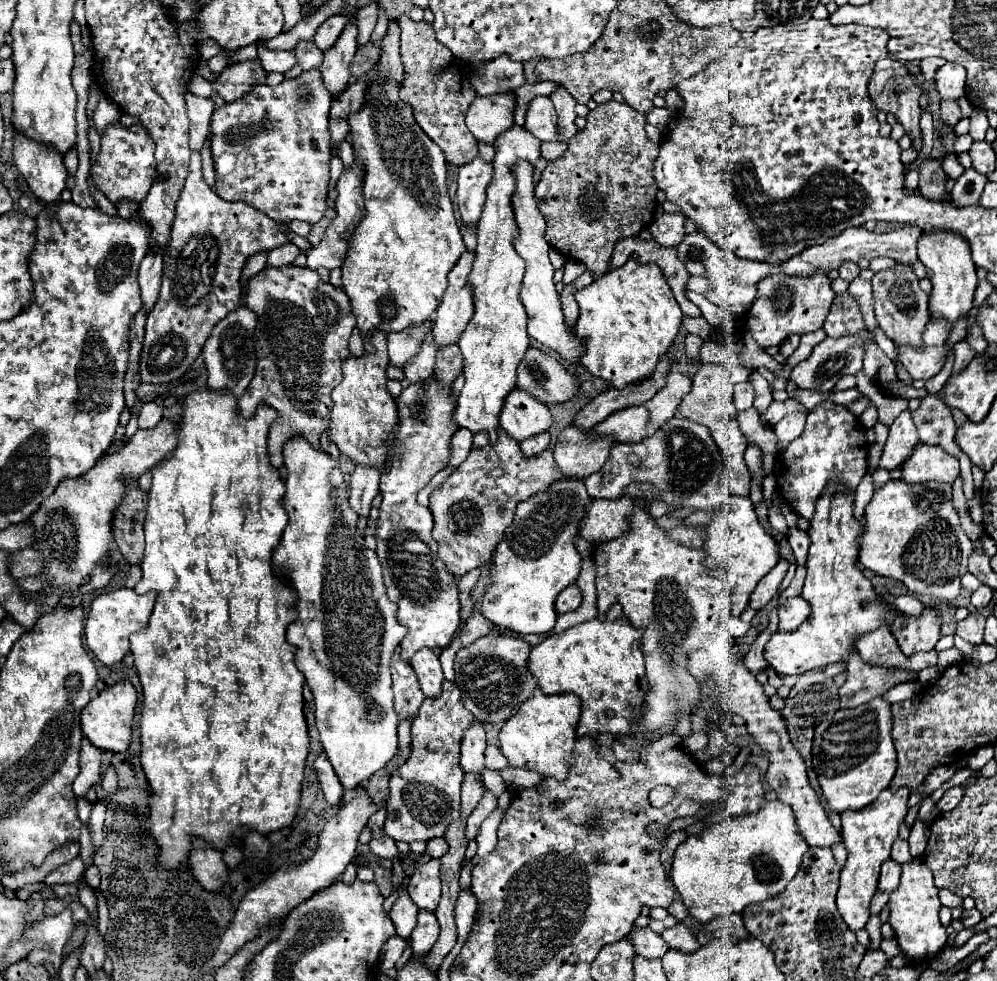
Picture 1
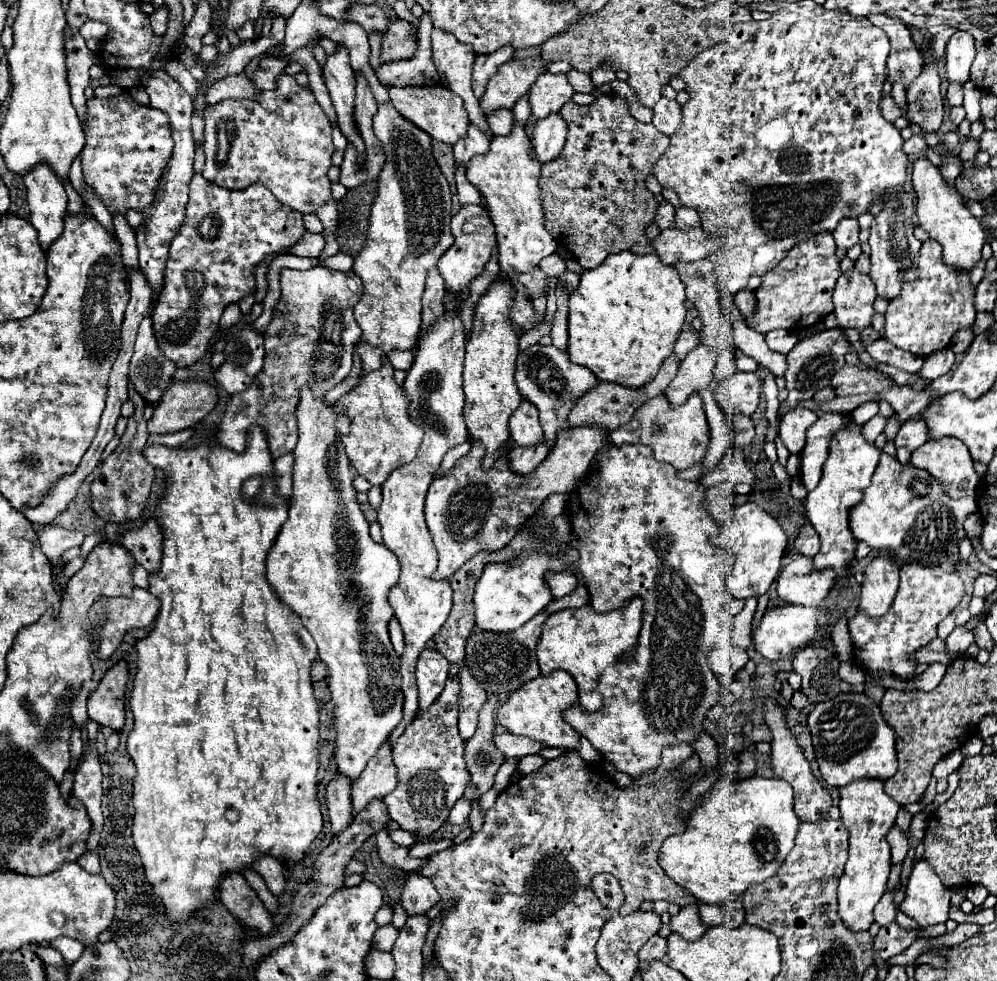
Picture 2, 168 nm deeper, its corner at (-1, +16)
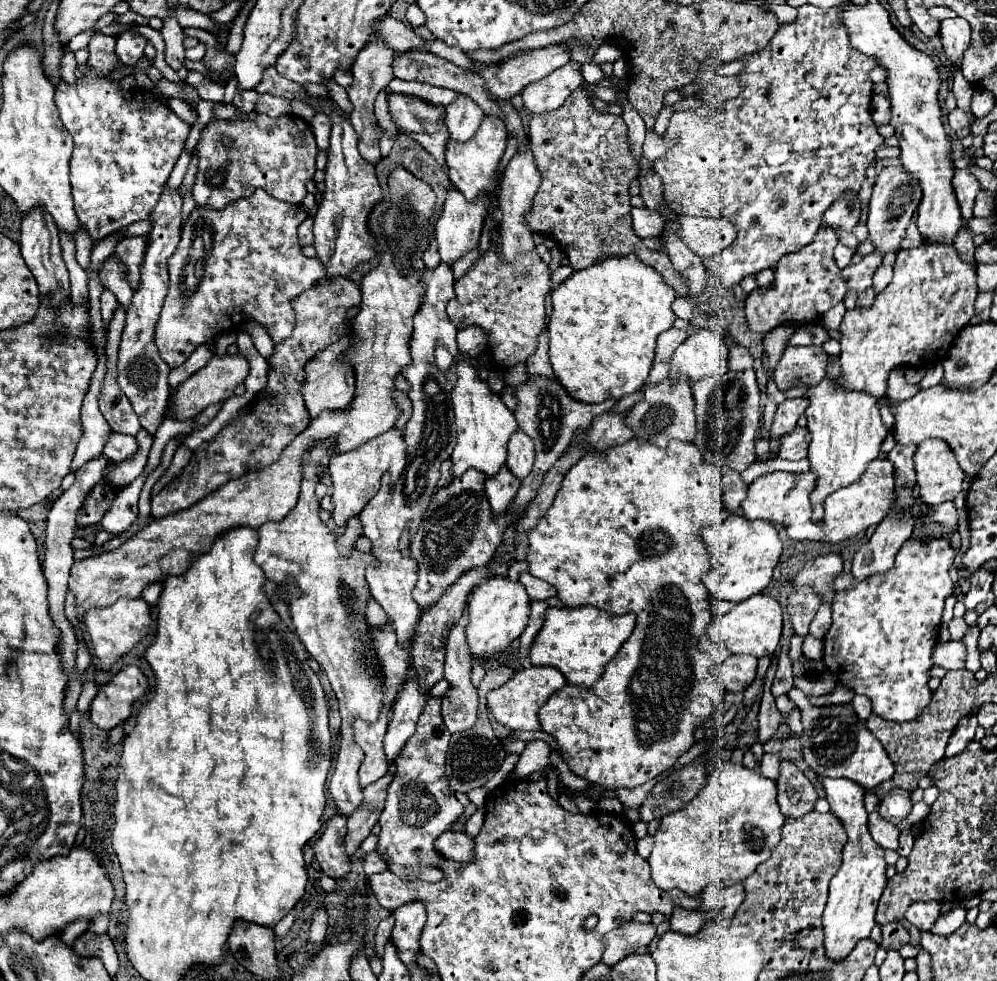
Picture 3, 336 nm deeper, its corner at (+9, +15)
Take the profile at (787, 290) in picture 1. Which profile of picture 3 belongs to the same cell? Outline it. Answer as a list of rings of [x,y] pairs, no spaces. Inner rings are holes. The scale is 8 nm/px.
[[[820,229],[816,239],[800,249],[798,253],[790,253],[778,261],[776,281],[772,289],[754,289],[746,301],[746,319],[748,327],[758,333],[768,333],[782,323],[800,323],[808,325],[818,321],[830,307],[838,305],[846,295],[846,283],[842,279],[842,271],[834,261],[834,247],[838,245],[838,237],[830,229]]]

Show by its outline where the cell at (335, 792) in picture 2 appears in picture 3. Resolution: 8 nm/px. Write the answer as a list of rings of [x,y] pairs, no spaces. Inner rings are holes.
[[[336,815],[332,821],[328,821],[322,837],[314,845],[322,871],[336,881],[350,873],[350,855],[344,849],[344,837],[346,819],[342,815]]]

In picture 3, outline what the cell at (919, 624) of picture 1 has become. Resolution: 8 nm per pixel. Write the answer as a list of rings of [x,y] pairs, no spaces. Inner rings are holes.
[[[912,537],[900,547],[894,567],[888,573],[880,573],[864,581],[854,579],[850,589],[834,595],[832,625],[824,635],[822,661],[838,685],[852,689],[856,695],[866,695],[872,701],[872,713],[882,719],[914,721],[932,701],[928,679],[930,669],[934,667],[932,653],[938,643],[944,599],[954,591],[954,583],[948,573],[952,559],[954,549],[948,539]]]

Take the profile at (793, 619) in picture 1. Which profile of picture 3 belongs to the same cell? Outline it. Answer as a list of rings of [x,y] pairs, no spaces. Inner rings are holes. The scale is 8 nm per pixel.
[[[828,553],[822,557],[816,557],[804,565],[804,569],[794,579],[794,589],[800,589],[804,585],[814,587],[820,597],[828,603],[834,599],[832,581],[836,575],[842,573],[842,557],[840,553]]]

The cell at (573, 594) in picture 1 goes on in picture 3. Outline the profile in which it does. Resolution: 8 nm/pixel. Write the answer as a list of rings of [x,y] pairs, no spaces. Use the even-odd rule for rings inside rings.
[[[520,573],[520,583],[526,587],[526,593],[528,597],[534,601],[534,599],[550,599],[550,597],[556,597],[554,593],[554,587],[552,585],[546,585],[542,579],[536,579],[532,577],[530,573]]]

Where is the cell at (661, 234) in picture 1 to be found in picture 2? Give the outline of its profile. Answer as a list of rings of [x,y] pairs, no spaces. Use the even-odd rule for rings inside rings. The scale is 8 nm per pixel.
[[[662,202],[660,208],[658,208],[658,212],[656,212],[654,222],[658,224],[660,230],[672,228],[672,226],[674,226],[674,214],[676,214],[676,208],[674,208],[670,202]]]

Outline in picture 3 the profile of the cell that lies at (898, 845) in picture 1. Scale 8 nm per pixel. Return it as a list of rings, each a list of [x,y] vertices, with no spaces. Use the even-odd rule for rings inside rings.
[[[892,789],[880,803],[880,815],[894,825],[906,819],[910,811],[912,811],[910,791],[904,791],[904,789]]]

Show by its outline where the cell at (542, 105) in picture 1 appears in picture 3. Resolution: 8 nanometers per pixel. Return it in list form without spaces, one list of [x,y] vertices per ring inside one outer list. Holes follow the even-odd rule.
[[[570,61],[568,65],[546,75],[542,81],[530,83],[522,91],[524,107],[530,113],[546,113],[546,111],[558,109],[566,101],[566,97],[582,83],[584,83],[584,77],[580,73],[580,65]]]

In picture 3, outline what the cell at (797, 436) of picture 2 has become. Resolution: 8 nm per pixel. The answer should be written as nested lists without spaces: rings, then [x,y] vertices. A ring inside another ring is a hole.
[[[798,427],[794,433],[790,433],[790,437],[782,437],[782,459],[790,459],[790,461],[800,461],[808,457],[808,445],[810,445],[810,433],[808,429]]]

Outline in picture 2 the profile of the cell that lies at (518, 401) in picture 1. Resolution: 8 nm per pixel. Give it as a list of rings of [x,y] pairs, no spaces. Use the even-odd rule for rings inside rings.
[[[522,400],[520,406],[512,412],[510,436],[516,444],[522,444],[522,446],[534,446],[544,438],[542,426],[538,422],[538,408],[532,402]]]

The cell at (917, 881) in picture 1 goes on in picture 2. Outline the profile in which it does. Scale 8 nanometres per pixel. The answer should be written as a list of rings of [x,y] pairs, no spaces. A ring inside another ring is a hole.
[[[920,858],[906,886],[906,898],[900,910],[918,922],[920,928],[944,924],[948,920],[950,890],[940,882],[926,858]]]

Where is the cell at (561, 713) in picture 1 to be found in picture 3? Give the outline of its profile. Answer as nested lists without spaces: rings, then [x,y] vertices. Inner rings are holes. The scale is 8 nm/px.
[[[526,667],[520,669],[512,675],[510,681],[506,681],[502,687],[494,689],[488,693],[488,707],[492,711],[492,715],[496,717],[498,723],[506,725],[512,731],[538,731],[538,709],[542,707],[542,703],[546,703],[546,699],[562,689],[566,685],[564,675],[554,669],[554,667]]]

